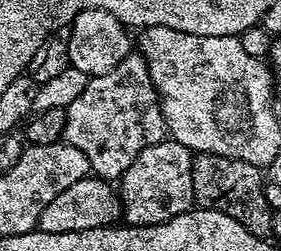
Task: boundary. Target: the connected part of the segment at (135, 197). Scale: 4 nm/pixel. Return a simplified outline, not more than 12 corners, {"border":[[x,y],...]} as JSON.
{"border":[[164,138],[117,181],[124,225],[196,207],[193,154]]}

